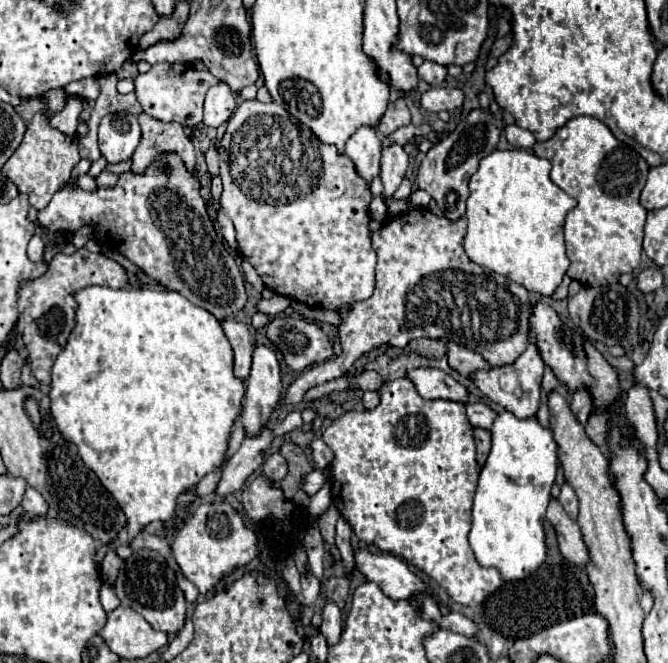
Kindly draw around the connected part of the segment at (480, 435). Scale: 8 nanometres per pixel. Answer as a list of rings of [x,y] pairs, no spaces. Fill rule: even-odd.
[[[476,428],[474,438],[476,438],[476,460],[478,460],[478,466],[482,468],[490,452],[490,434],[482,428]]]

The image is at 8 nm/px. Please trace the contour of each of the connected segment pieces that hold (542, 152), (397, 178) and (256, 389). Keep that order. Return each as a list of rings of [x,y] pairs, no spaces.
[[[592,116],[570,118],[562,128],[556,130],[556,134],[550,140],[536,142],[534,154],[552,162],[552,182],[578,202],[576,208],[568,212],[564,226],[566,250],[570,258],[568,276],[586,286],[604,286],[618,282],[618,276],[624,272],[634,272],[640,266],[642,236],[646,222],[646,210],[640,204],[640,192],[646,184],[646,176],[650,170],[646,160],[638,152],[630,150],[626,144],[616,140],[610,128]]]
[[[390,144],[382,148],[382,170],[380,178],[384,184],[384,198],[390,198],[400,186],[408,168],[408,154],[400,144]]]
[[[266,346],[254,348],[252,370],[246,380],[246,398],[240,422],[246,438],[254,438],[270,420],[282,394],[282,380],[276,354]]]

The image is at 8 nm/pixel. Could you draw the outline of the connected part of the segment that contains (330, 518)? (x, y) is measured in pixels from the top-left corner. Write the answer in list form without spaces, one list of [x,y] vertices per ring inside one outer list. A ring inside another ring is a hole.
[[[331,504],[318,519],[320,533],[325,543],[328,544],[328,552],[330,552],[332,558],[338,558],[340,556],[340,552],[338,552],[335,544],[336,523],[340,516],[337,508]]]

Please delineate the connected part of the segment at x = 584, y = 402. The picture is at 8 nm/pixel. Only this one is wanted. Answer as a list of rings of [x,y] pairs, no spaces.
[[[580,388],[580,390],[576,390],[576,392],[572,394],[570,408],[572,408],[572,412],[576,414],[576,418],[580,420],[580,424],[586,424],[588,414],[590,414],[590,410],[592,410],[592,404],[594,404],[594,400],[592,400],[592,396],[590,396],[590,392],[588,392],[586,388]]]

